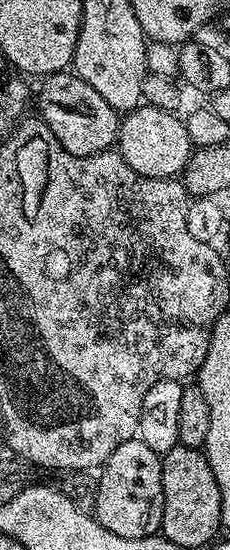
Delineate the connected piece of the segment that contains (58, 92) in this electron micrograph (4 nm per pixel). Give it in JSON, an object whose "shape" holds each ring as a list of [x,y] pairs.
{"shape":[[[73,72],[51,74],[39,90],[36,90],[37,117],[50,129],[52,136],[72,156],[92,156],[109,151],[117,143],[120,125],[119,111],[114,110],[108,101],[100,96],[82,78]]]}

